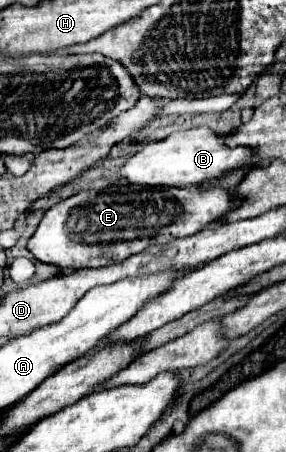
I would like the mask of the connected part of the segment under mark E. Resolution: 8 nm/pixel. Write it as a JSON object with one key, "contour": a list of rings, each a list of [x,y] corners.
{"contour":[[[113,184],[103,190],[79,192],[51,206],[39,222],[39,228],[27,242],[27,250],[43,264],[73,264],[69,248],[85,248],[85,266],[121,262],[143,252],[151,244],[169,244],[169,240],[193,236],[217,218],[225,216],[239,202],[227,190],[209,188],[145,188],[133,184]]]}

